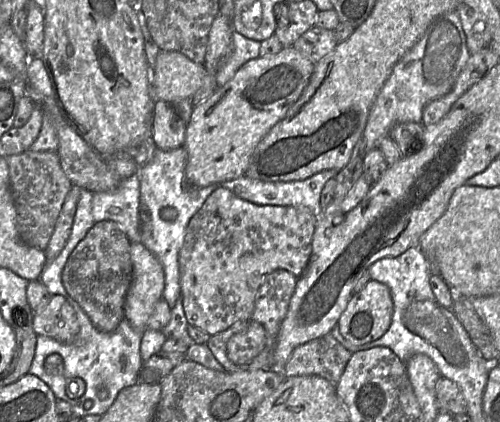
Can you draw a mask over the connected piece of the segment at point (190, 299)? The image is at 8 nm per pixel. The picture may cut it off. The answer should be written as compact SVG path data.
M219 186L205 200L202 207L190 219L179 251L180 289L183 299L183 308L187 321L210 335L226 330L236 322L249 322L254 310L257 291L264 278L276 269L285 269L296 277L305 271L312 251L312 238L317 225L317 218L308 209L295 206L258 205L237 197L231 190Z

